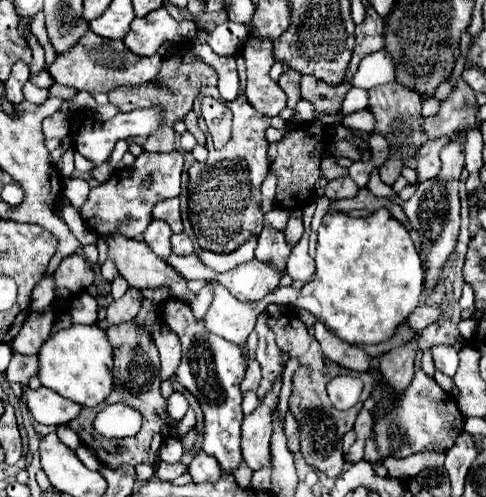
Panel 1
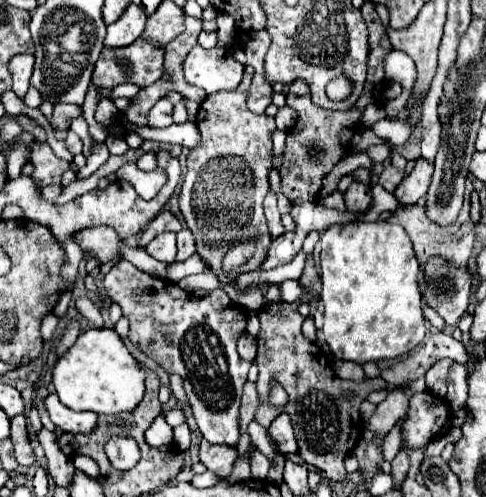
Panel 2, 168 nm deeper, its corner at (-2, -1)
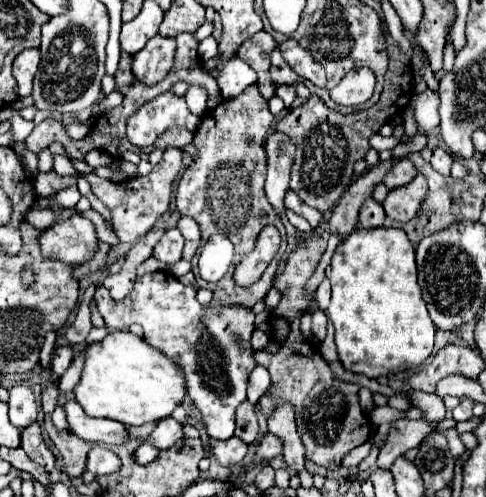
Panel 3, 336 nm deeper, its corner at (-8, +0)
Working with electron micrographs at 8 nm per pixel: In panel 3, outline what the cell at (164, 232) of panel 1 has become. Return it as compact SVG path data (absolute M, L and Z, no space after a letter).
M170 228L164 232L162 240L154 246L154 258L158 258L164 264L174 264L182 258L182 248L184 248L184 238L178 228Z

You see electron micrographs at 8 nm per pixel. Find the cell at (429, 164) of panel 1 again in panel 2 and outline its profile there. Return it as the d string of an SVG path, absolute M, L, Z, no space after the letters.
M416 159L412 173L408 177L404 177L404 181L394 191L400 205L414 205L426 195L426 189L432 179L432 171L434 171L434 165L430 161Z

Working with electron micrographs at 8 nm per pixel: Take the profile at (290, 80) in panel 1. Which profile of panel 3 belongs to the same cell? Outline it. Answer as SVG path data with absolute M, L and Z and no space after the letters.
M278 86L276 88L276 94L284 100L286 108L290 108L292 102L294 102L294 98L296 98L296 88L294 86Z

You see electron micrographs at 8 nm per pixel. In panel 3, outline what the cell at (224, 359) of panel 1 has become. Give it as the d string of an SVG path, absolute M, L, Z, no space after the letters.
M168 272L138 276L134 290L122 302L114 302L104 286L96 286L94 302L108 330L122 330L122 324L140 324L146 342L178 362L188 382L188 396L200 410L210 438L228 440L234 436L234 412L246 400L248 376L256 366L248 346L254 330L252 310L202 306L196 300L196 288L184 286Z

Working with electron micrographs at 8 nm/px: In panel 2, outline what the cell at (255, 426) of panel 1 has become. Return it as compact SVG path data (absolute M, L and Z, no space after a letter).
M258 449L252 451L250 455L250 471L252 471L252 479L266 479L266 473L270 469L270 461L264 453L260 453Z

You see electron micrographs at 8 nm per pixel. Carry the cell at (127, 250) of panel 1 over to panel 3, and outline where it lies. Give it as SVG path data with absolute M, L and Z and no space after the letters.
M72 214L66 220L54 222L50 228L40 232L40 250L52 260L66 264L80 264L96 252L94 224L80 214Z

